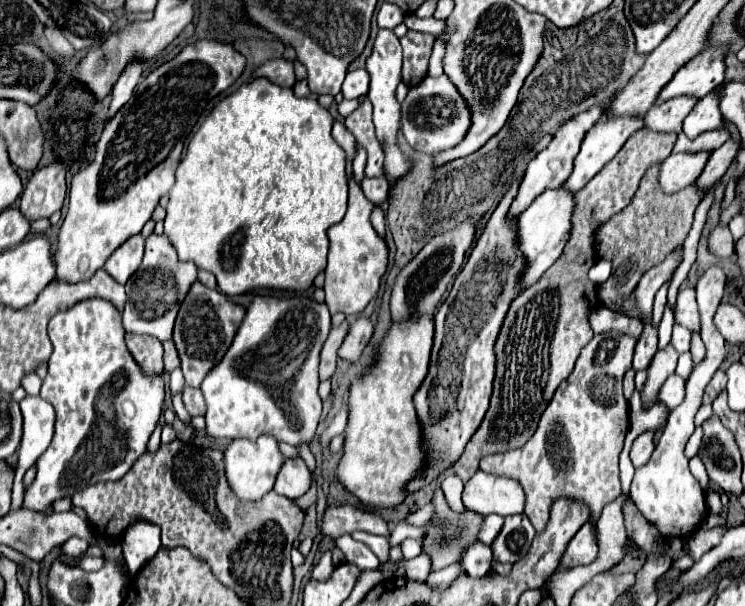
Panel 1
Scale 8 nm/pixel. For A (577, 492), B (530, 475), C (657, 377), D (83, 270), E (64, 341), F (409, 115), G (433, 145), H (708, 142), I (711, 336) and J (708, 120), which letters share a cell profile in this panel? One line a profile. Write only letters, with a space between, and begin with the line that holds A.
A B
C
D
E
F G
H
I
J

